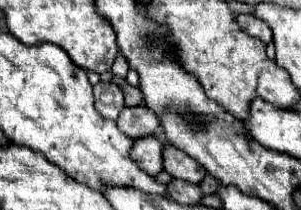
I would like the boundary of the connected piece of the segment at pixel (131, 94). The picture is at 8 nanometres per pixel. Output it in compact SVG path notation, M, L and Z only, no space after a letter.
M114 77L114 81L118 81L122 87L124 87L124 93L126 93L126 107L138 107L144 103L144 97L142 97L142 91L136 89L136 87L130 87L124 79L118 79Z

